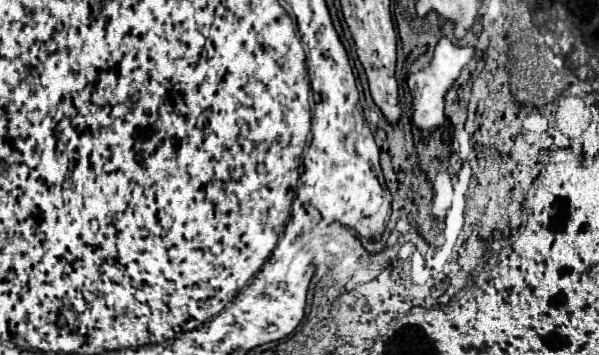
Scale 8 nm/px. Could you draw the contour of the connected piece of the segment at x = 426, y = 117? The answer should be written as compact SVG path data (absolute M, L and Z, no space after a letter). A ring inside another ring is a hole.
M443 37L437 43L437 47L435 47L435 55L433 55L431 65L425 71L413 73L407 79L409 91L413 95L413 123L417 125L419 133L423 137L433 135L433 131L437 131L443 125L443 121L445 121L445 115L443 115L443 95L453 86L455 79L461 73L461 69L471 61L471 57L473 57L473 49L471 47L459 47L459 45L451 43L447 37ZM415 75L419 75L419 77L415 77Z

